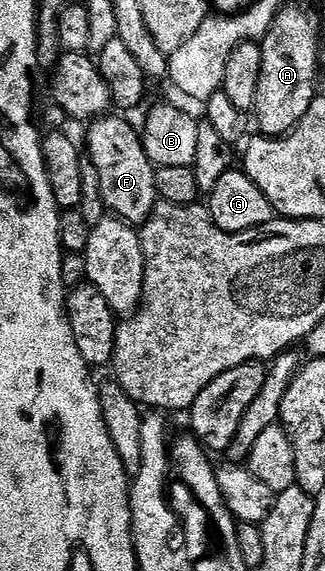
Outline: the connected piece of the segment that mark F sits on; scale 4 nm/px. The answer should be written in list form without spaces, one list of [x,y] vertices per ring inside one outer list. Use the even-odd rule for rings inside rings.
[[[101,117],[90,122],[87,127],[89,128],[89,155],[87,151],[87,159],[88,162],[89,159],[93,162],[94,168],[92,167],[92,170],[101,186],[101,201],[116,218],[122,219],[130,225],[144,225],[152,215],[153,208],[159,202],[154,165],[147,157],[145,144],[138,128],[136,131],[125,119],[105,118]]]

